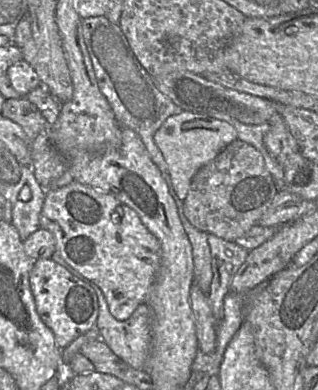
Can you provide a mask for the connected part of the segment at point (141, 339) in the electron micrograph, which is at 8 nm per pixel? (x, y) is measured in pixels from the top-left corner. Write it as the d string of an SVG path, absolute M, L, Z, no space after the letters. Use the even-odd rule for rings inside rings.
M55 252L50 258L57 264L64 267L73 276L91 286L94 290L98 300L98 317L95 325L99 329L100 340L102 340L124 363L136 370L143 370L151 347L150 311L148 306L145 303L140 304L127 320L119 321L110 313L108 304L101 289L92 280L86 278L69 266L58 252Z

